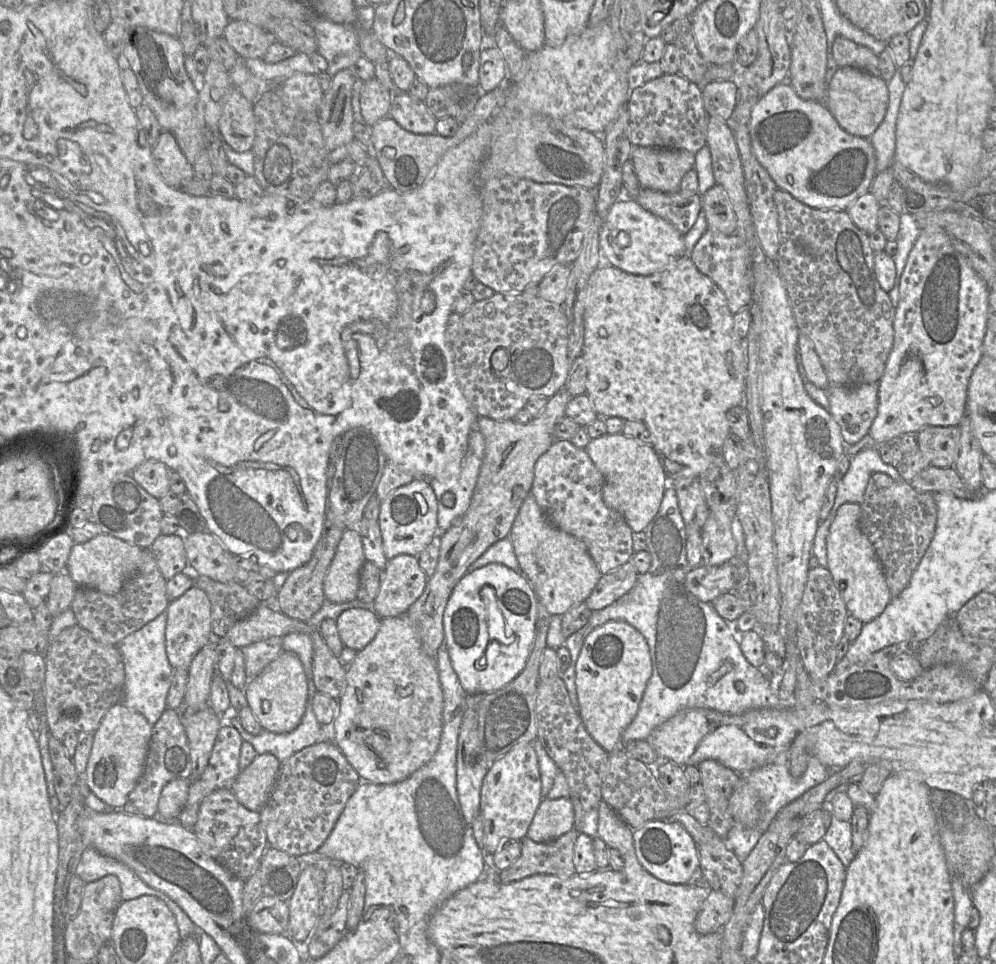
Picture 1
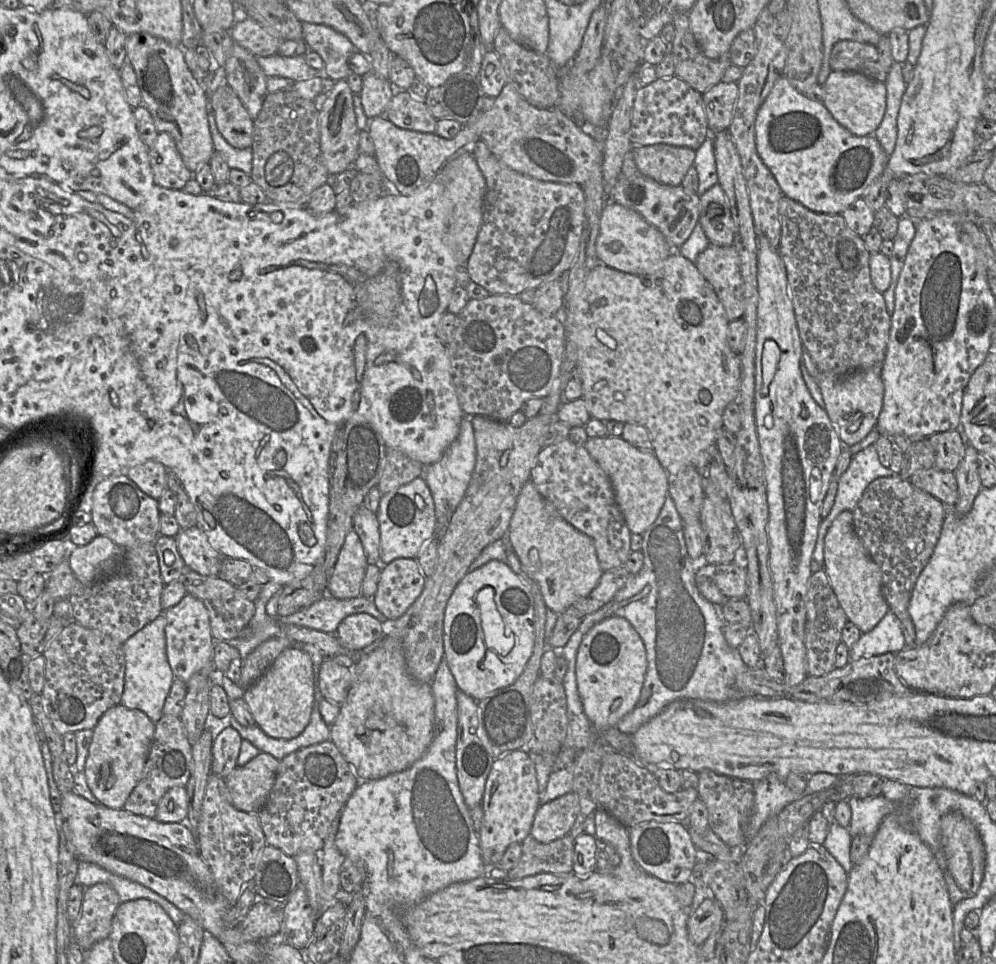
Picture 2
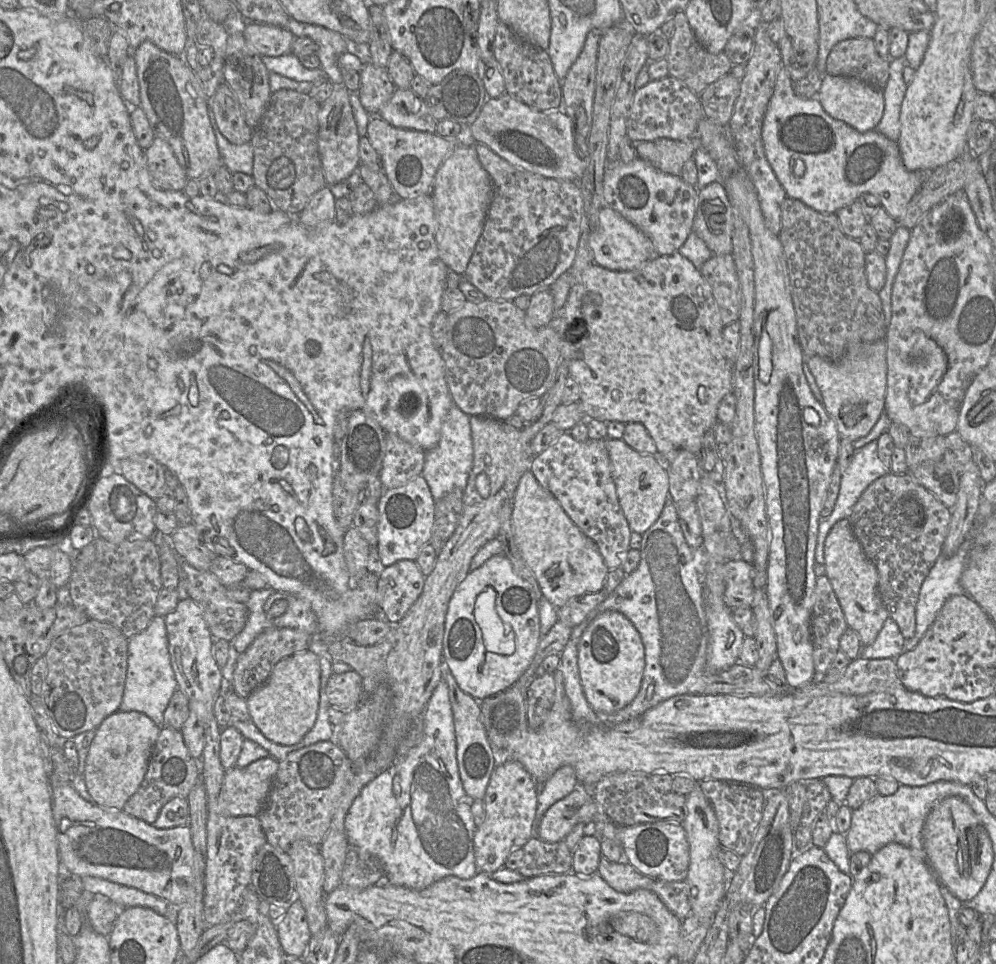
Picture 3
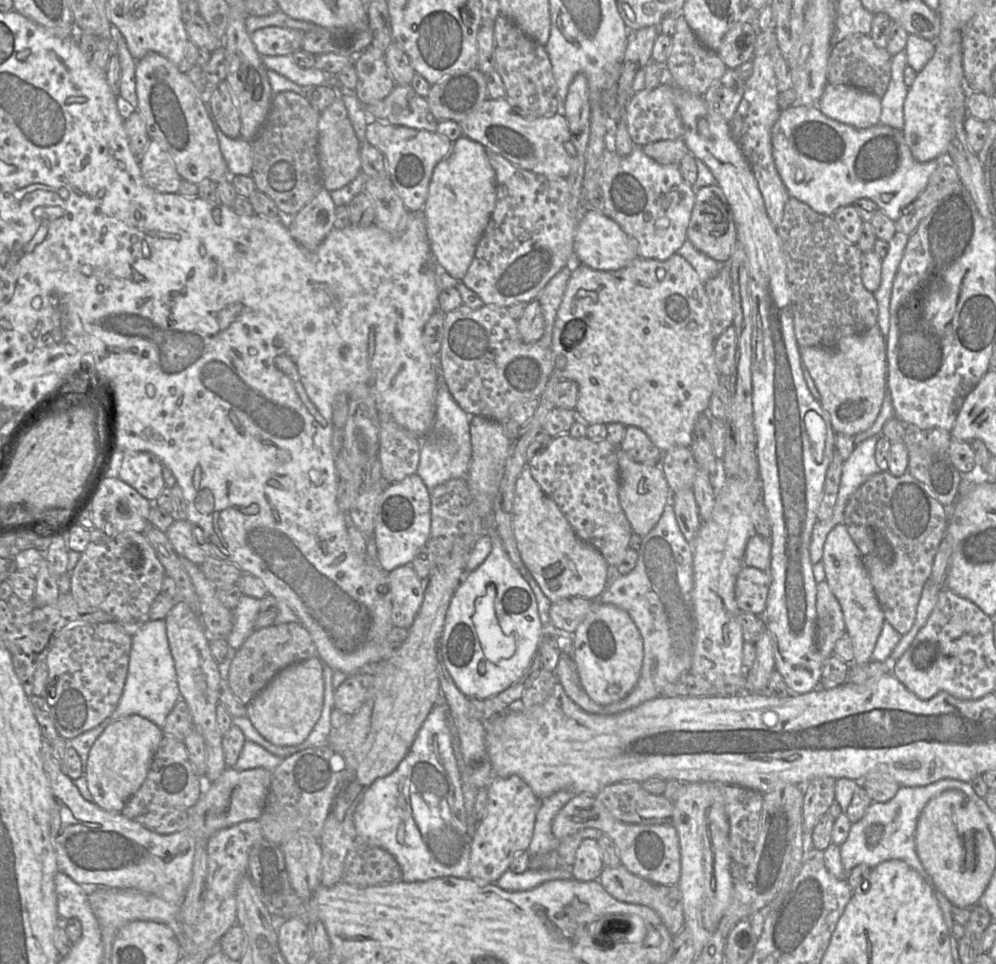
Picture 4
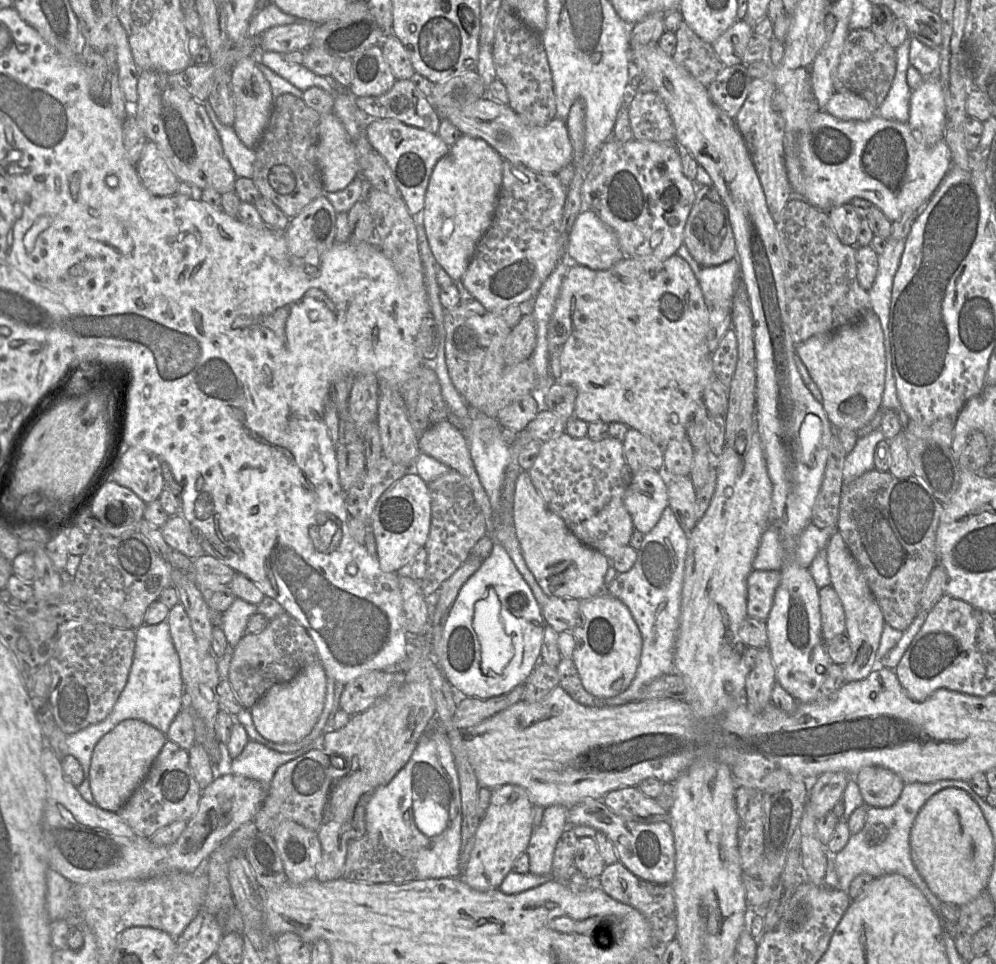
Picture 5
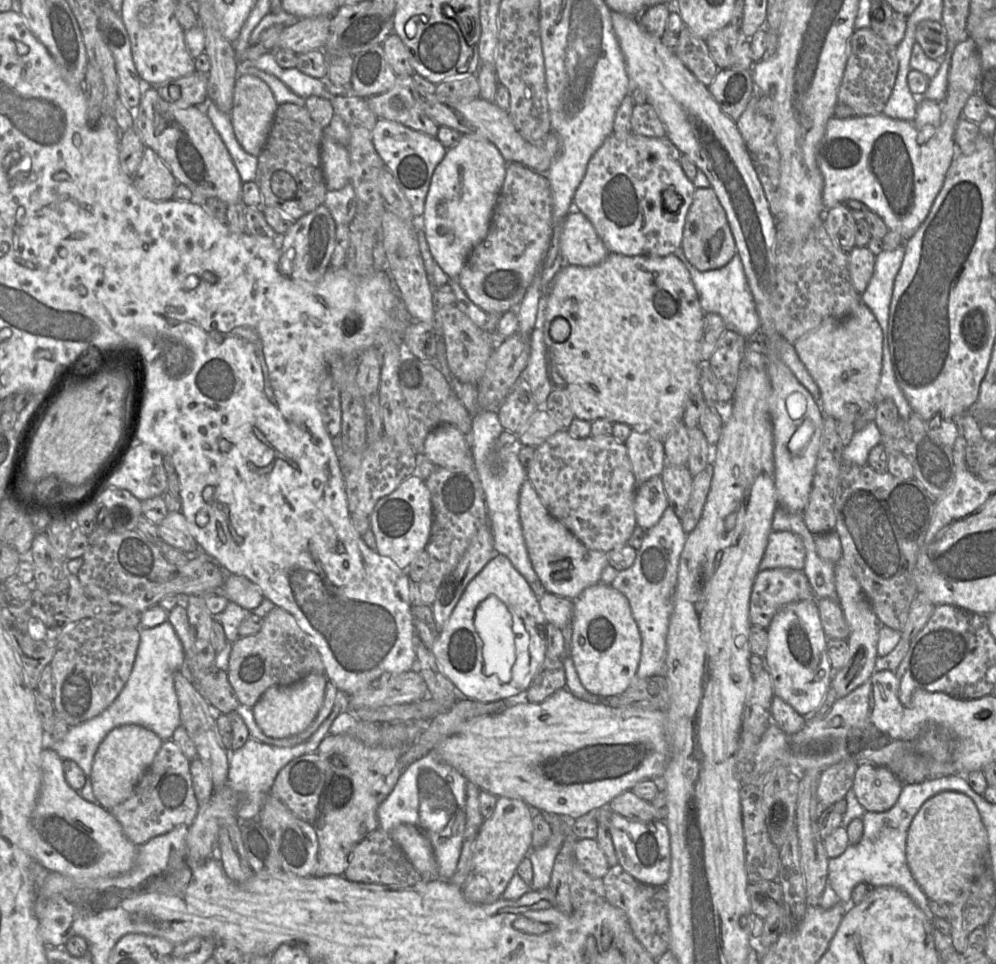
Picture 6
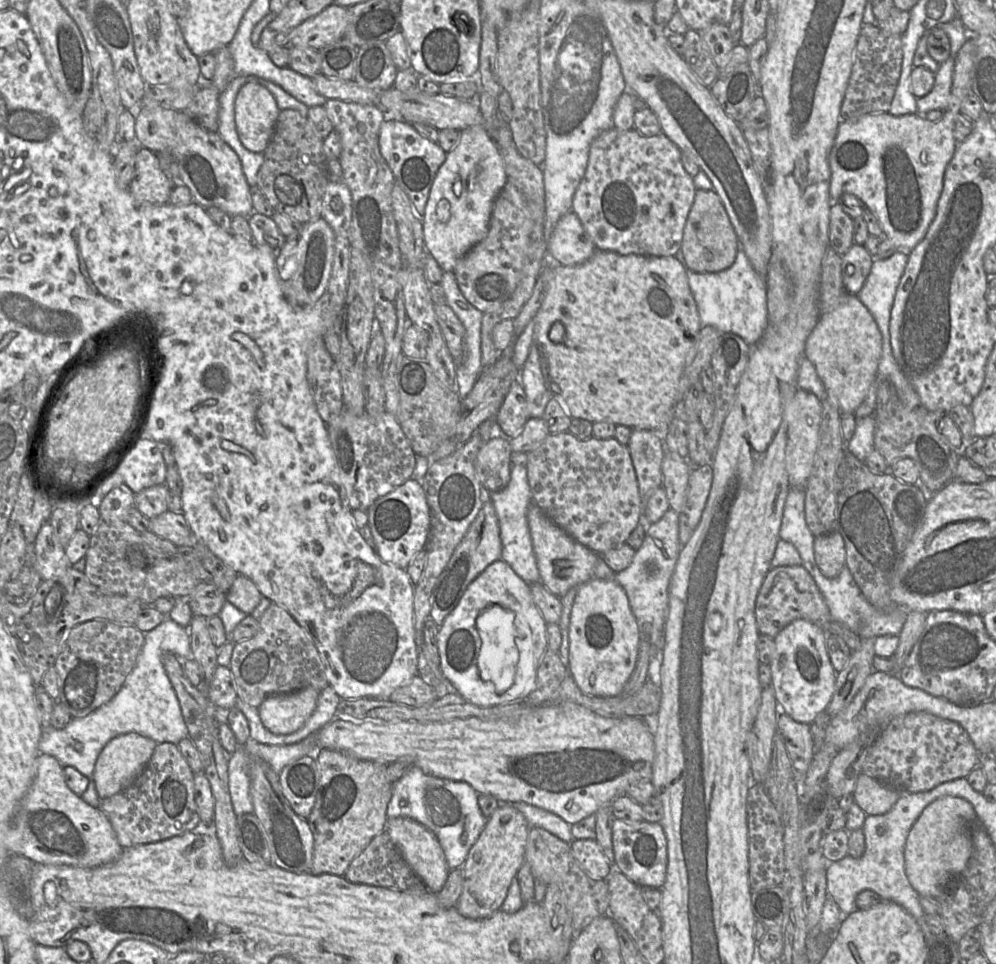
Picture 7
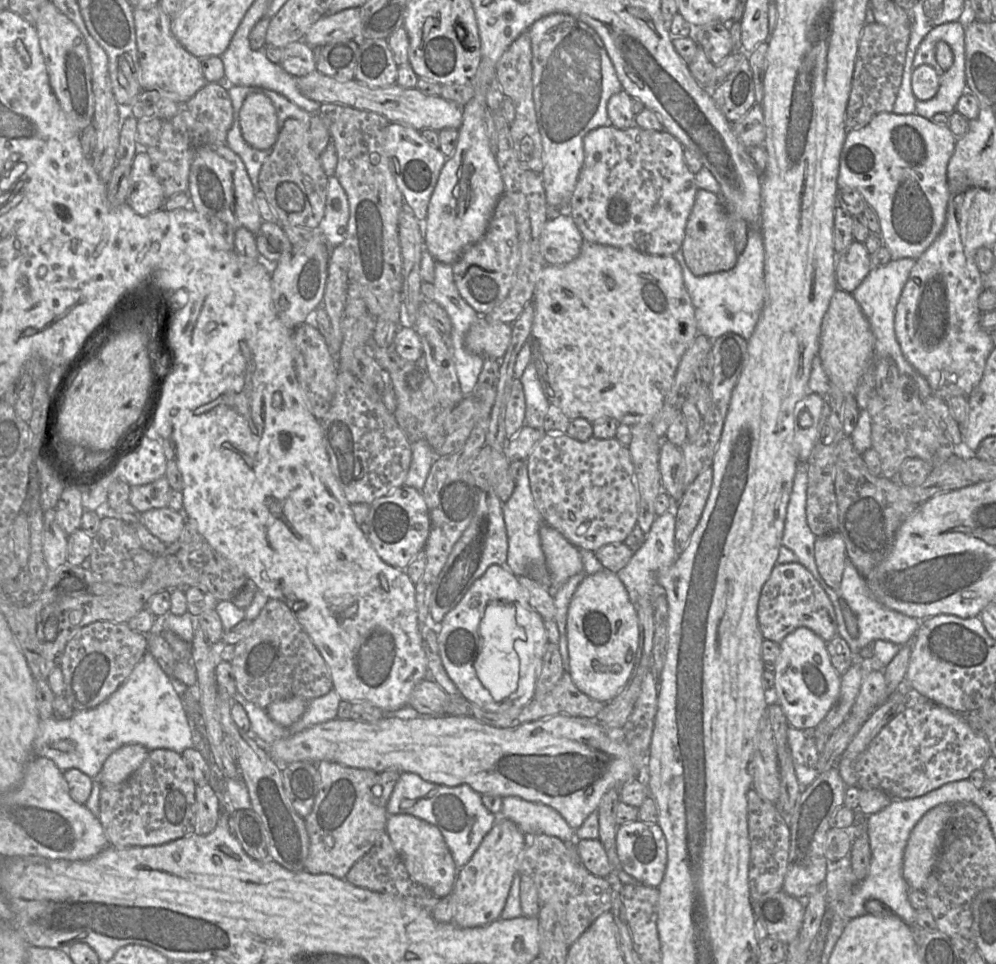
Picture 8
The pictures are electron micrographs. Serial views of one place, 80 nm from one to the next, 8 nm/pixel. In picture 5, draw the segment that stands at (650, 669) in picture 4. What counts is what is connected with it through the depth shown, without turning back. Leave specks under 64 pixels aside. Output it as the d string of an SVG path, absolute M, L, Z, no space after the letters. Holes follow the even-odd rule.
M667 506L656 526L644 535L633 567L616 578L607 587L610 595L622 601L630 610L642 637L642 653L635 677L628 688L617 696L596 697L584 688L572 657L562 657L556 667L559 685L576 702L590 707L624 705L637 699L638 691L651 680L677 673L674 663L675 642L680 626L681 598L688 533L679 525L672 509Z

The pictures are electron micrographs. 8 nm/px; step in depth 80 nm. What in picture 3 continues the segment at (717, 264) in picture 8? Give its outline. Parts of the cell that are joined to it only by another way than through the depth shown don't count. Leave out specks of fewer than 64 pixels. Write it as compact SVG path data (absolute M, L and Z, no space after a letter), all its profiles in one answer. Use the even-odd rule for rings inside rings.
M722 181L698 192L692 231L714 255L732 253L733 213Z

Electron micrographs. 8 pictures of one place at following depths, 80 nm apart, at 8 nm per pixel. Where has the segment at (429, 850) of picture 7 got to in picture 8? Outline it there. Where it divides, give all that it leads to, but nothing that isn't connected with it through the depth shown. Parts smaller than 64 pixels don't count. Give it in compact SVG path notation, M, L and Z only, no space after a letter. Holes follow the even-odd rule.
M396 814L388 816L386 832L414 882L429 889L439 899L452 892L458 869L436 826L410 814Z

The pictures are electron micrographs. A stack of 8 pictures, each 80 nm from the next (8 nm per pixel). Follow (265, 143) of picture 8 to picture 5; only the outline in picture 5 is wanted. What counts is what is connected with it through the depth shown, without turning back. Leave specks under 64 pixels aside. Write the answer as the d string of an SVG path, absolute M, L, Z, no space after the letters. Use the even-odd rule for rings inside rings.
M255 56L241 58L231 70L231 90L235 104L235 120L233 128L242 143L255 149L268 124L274 96L271 86L258 68Z

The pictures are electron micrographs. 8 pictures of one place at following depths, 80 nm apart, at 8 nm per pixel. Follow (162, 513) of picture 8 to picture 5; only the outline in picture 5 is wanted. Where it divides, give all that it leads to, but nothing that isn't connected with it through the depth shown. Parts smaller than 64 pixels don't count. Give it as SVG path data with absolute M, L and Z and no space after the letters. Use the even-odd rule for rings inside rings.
M181 514L171 516L160 529L164 540L173 550L186 555L191 560L205 554L198 542L197 533Z

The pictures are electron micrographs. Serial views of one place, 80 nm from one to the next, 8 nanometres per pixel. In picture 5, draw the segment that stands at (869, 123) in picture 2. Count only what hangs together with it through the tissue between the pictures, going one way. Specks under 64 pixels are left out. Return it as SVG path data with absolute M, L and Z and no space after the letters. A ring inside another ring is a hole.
M835 91L824 110L843 121L867 121L878 113L865 98L849 91Z

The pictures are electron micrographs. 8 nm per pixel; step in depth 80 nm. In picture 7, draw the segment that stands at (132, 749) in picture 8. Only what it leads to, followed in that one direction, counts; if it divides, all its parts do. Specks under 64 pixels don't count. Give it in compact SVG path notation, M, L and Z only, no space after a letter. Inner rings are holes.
M135 732L112 738L100 752L93 772L93 781L99 798L108 798L132 785L147 765L156 745L154 740Z

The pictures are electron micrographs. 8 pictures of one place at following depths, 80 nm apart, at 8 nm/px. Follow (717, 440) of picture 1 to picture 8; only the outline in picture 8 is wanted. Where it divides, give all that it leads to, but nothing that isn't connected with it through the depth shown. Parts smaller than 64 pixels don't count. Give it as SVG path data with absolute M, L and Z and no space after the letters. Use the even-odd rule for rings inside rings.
M584 241L579 255L564 265L545 265L540 272L531 299L535 305L531 329L531 352L537 375L550 404L560 408L570 419L585 418L590 423L611 417L620 424L651 424L662 409L675 377L683 354L691 346L699 333L694 307L684 285L682 269L673 256L649 255L630 247L616 248Z

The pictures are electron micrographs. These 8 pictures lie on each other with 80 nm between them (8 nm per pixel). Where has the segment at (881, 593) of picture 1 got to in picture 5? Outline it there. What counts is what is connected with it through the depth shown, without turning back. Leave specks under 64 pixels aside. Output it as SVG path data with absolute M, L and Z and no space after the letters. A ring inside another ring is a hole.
M838 531L830 537L825 551L830 585L841 601L845 615L845 634L851 645L851 656L842 666L843 675L846 682L862 680L875 669L875 666L879 666L876 652L885 623L883 613L869 589L864 574Z

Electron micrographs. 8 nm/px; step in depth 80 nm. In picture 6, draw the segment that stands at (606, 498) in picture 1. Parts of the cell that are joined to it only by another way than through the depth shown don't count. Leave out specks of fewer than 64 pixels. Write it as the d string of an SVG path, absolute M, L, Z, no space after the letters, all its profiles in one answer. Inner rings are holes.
M654 476L637 487L634 501L637 526L649 530L658 523L667 507L661 476Z

